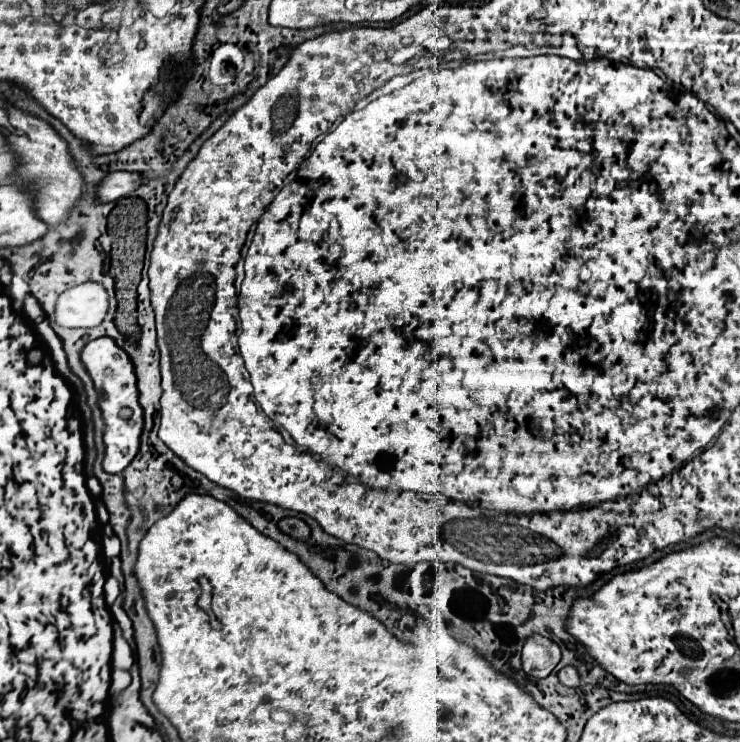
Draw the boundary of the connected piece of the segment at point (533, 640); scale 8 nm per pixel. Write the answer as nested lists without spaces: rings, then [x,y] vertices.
[[[533,634],[525,640],[523,650],[521,650],[521,662],[523,662],[523,672],[531,678],[547,678],[553,668],[561,660],[561,650],[559,646],[539,634]]]

